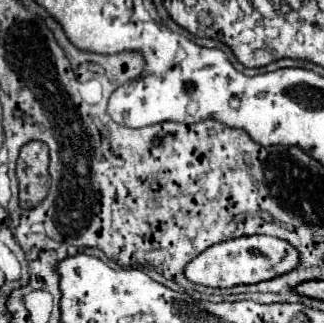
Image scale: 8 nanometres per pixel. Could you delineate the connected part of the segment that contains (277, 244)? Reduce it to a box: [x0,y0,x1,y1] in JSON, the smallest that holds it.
[185,235,299,287]

